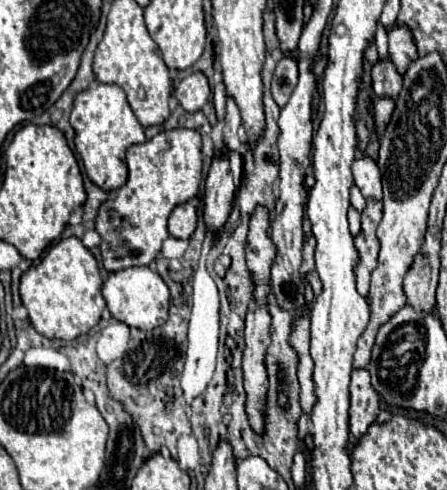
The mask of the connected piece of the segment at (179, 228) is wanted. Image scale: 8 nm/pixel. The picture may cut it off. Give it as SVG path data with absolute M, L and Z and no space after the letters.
M184 202L172 210L168 218L168 232L174 238L188 240L196 228L196 222L198 222L196 208L190 202Z

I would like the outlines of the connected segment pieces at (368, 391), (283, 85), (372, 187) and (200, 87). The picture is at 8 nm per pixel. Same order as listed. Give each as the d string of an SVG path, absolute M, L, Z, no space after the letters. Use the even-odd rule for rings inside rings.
M354 370L350 382L350 432L360 440L380 410L380 398L372 390L368 370Z
M284 56L278 62L278 66L274 70L274 78L272 78L272 96L280 108L284 104L288 104L288 98L290 98L292 90L296 88L296 84L298 84L298 66L294 60Z
M362 156L356 158L352 164L352 174L354 182L364 194L364 198L382 198L382 182L380 182L380 170L374 158Z
M194 72L186 76L174 90L174 98L186 112L198 112L210 100L210 84L204 74Z

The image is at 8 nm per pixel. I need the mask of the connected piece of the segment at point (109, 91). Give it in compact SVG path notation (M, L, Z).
M94 84L88 90L80 92L74 98L70 124L76 132L74 144L82 158L88 178L104 192L112 192L124 186L128 178L128 168L126 168L126 158L124 158L126 150L146 140L144 128L140 126L134 112L130 110L124 90L116 84Z

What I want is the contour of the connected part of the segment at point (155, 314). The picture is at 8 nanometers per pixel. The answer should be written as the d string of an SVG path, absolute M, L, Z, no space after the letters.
M132 266L132 268L126 268L126 270L112 272L102 286L102 296L106 300L110 314L116 320L128 324L130 328L154 330L156 326L162 326L168 318L168 304L170 304L168 286L148 266Z

